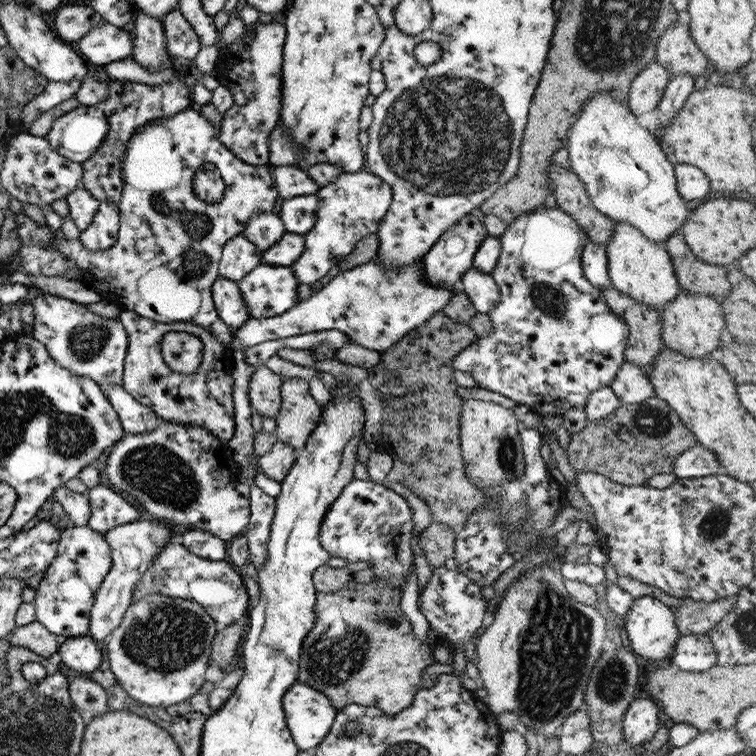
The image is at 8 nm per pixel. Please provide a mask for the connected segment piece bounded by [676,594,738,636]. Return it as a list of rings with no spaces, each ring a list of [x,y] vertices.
[[[738,594],[712,602],[685,601],[678,608],[676,627],[683,636],[706,634],[734,608],[736,600],[738,600]]]

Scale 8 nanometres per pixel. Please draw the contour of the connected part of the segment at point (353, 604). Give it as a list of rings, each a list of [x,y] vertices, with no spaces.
[[[351,580],[339,591],[317,593],[316,622],[304,638],[297,682],[325,694],[337,711],[351,704],[374,705],[387,715],[408,708],[422,686],[422,670],[437,659],[433,652],[435,646],[430,643],[425,646],[412,631],[412,623],[401,609],[401,594],[403,590],[382,588],[376,580],[367,584]]]

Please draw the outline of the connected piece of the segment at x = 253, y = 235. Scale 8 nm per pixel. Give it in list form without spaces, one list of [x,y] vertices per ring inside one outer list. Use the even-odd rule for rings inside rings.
[[[264,212],[264,214],[258,214],[248,220],[243,235],[262,253],[264,250],[272,248],[286,234],[286,231],[279,215]]]

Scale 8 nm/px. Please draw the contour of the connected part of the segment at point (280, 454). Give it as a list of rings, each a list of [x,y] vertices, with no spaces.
[[[277,440],[270,451],[259,457],[260,468],[268,478],[281,483],[294,466],[297,452],[292,446]]]

